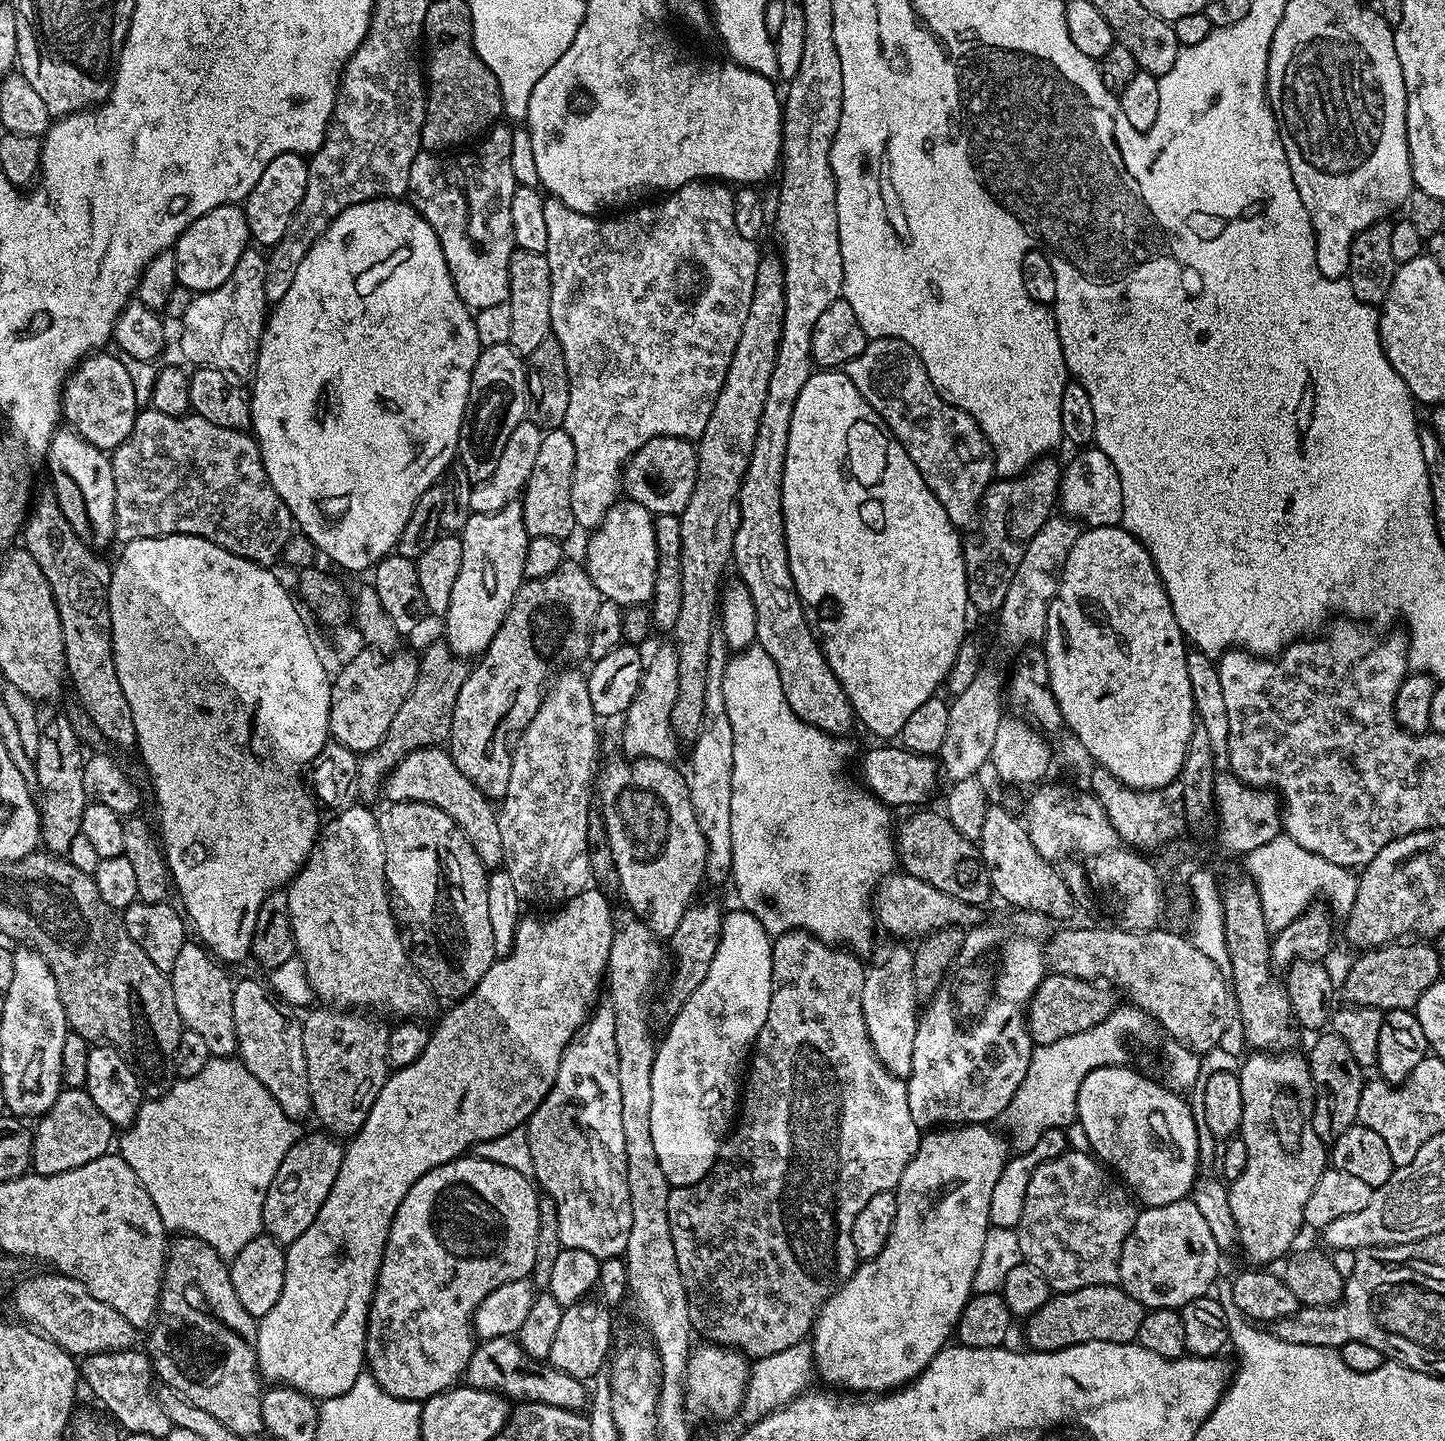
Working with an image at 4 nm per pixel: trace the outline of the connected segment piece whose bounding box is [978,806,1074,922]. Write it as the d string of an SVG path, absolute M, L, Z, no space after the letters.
M990 806L986 810L986 822L978 841L980 856L988 871L993 893L1001 896L1013 909L1030 909L1041 912L1053 921L1064 920L1072 912L1072 892L1066 886L1063 875L1055 872L1053 865L1041 858L1034 842L1030 842L1027 827L1016 820L1004 808Z

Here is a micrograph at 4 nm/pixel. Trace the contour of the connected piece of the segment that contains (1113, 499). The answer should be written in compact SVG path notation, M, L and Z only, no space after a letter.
M1095 446L1077 452L1080 453L1062 468L1058 504L1063 515L1088 528L1119 525L1122 518L1122 482L1118 482L1118 470L1114 470L1114 462L1110 462L1104 451Z

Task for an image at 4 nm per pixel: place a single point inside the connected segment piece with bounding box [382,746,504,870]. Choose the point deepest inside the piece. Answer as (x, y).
(429, 775)

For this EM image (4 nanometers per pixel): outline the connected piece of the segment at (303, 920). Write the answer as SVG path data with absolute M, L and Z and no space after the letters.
M345 807L333 815L337 816L329 824L327 821L323 825L307 862L287 885L296 951L317 1001L337 1010L377 1008L380 1012L393 1012L396 1018L420 1018L434 1003L434 997L412 964L392 910L388 884L384 880L386 854L377 813L368 809L371 807L360 807L364 808Z

